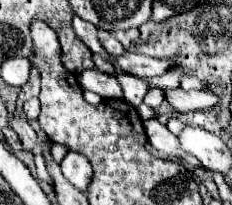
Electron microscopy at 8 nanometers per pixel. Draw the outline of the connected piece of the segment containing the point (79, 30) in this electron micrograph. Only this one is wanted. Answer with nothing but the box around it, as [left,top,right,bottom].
[71,16,107,58]

